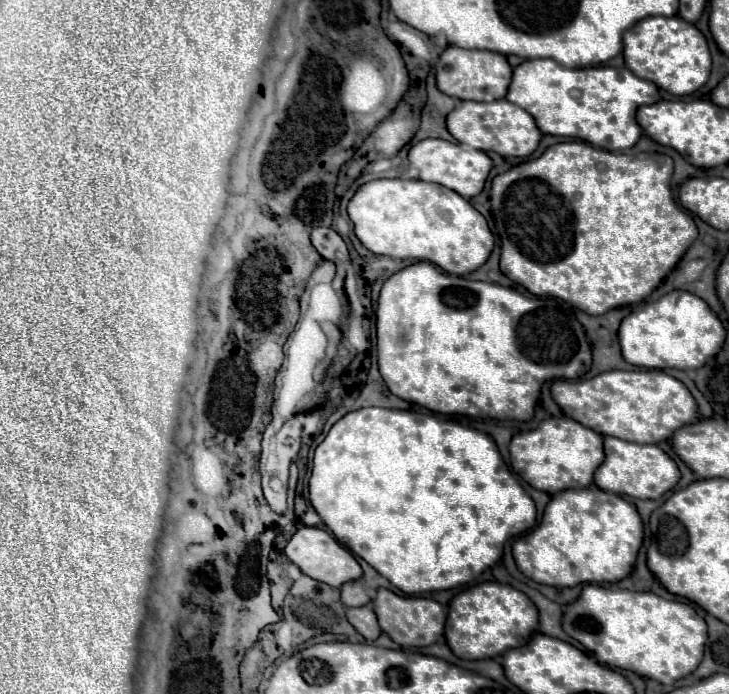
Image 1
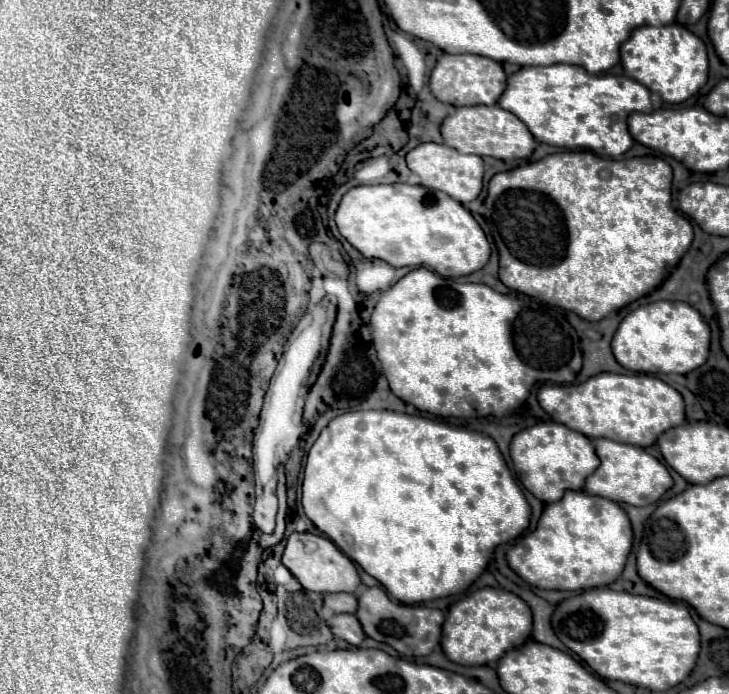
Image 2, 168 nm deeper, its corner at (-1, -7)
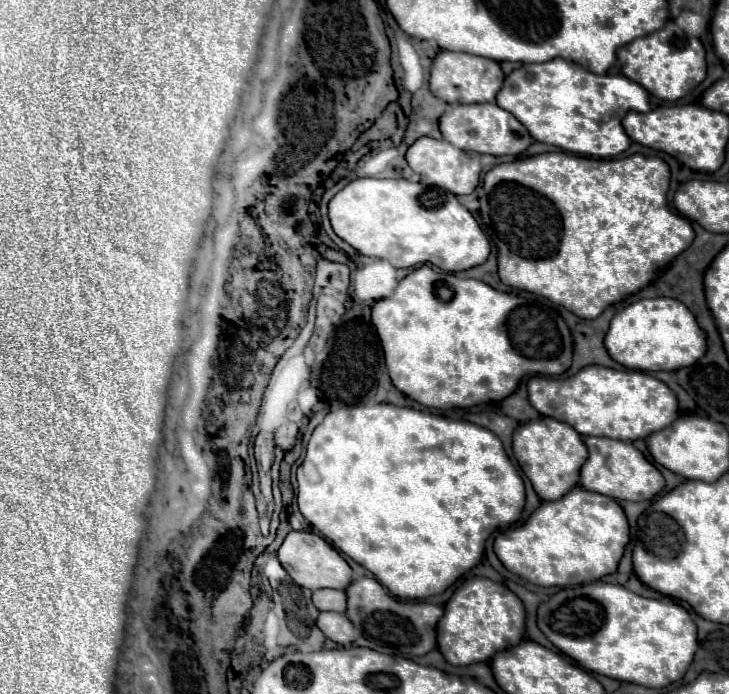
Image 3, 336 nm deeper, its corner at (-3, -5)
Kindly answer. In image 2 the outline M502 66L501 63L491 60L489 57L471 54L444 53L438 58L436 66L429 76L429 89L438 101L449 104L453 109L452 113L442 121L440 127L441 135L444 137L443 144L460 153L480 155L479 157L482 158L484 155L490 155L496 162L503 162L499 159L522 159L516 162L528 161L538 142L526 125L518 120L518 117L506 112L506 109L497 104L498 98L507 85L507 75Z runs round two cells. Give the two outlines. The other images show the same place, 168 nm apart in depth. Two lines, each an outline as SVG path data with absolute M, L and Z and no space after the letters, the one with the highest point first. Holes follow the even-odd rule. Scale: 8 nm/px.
M444 53L431 71L429 89L438 101L449 104L452 109L460 106L496 105L507 85L507 75L502 66L489 57Z
M498 104L457 107L442 121L440 131L444 137L443 144L448 147L460 153L480 155L479 157L482 158L484 155L490 155L496 162L503 162L499 159L522 159L516 162L528 161L538 144L526 125Z

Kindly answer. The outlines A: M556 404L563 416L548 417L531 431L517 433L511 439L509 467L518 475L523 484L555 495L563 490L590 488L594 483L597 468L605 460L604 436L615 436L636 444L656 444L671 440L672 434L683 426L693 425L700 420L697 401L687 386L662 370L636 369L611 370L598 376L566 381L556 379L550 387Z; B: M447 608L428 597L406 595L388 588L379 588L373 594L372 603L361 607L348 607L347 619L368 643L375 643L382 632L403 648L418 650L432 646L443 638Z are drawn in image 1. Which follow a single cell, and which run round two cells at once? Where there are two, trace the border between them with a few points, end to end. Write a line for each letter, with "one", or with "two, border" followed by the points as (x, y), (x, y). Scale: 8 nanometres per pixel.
A: two, border (563, 415), (567, 415), (583, 425), (595, 429), (603, 437)
B: two, border (372, 603), (378, 625), (382, 631)

